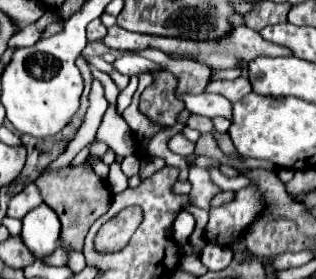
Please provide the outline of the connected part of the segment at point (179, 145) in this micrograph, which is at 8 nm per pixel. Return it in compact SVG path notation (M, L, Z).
M175 134L175 136L169 140L169 150L175 152L175 154L181 154L181 156L189 156L189 154L195 150L195 146L193 146L193 142L189 142L183 134Z

